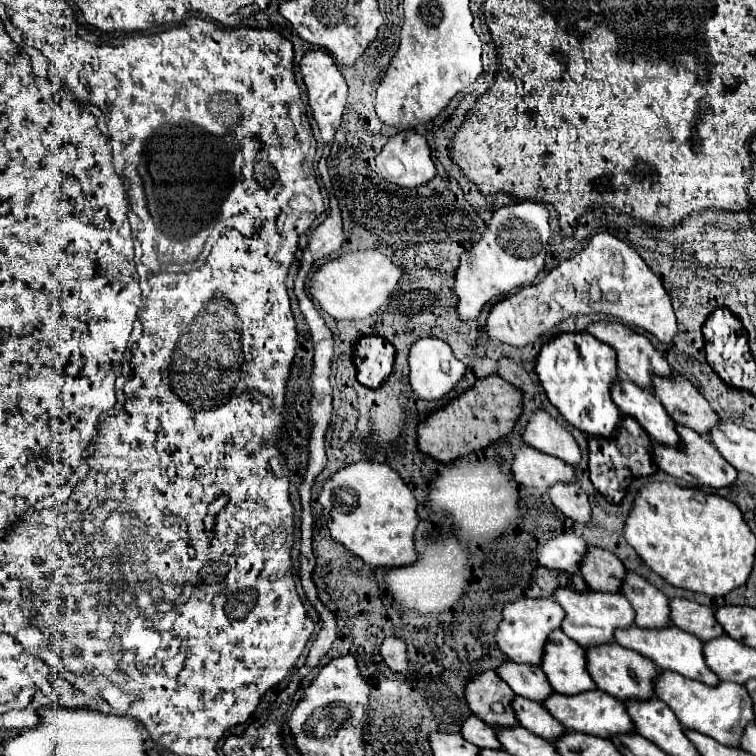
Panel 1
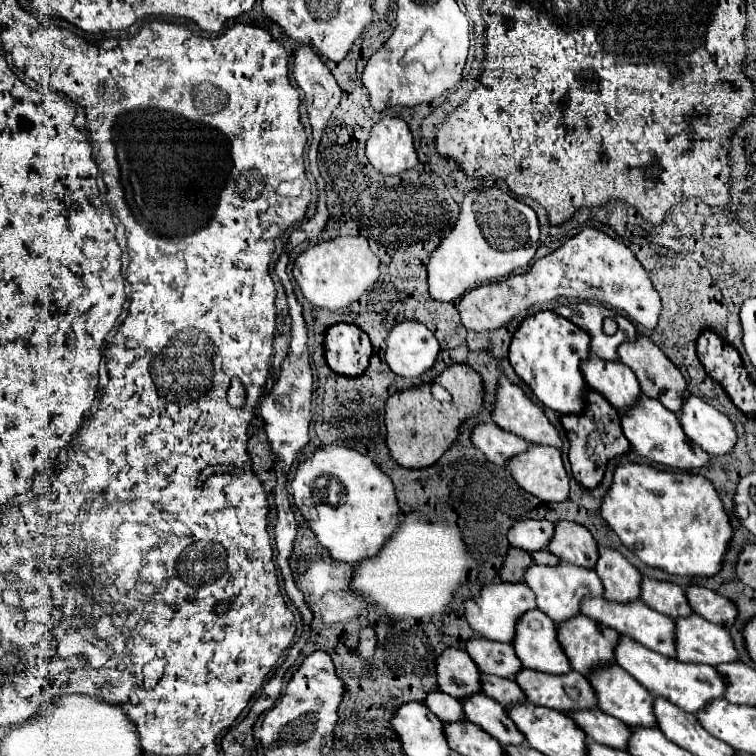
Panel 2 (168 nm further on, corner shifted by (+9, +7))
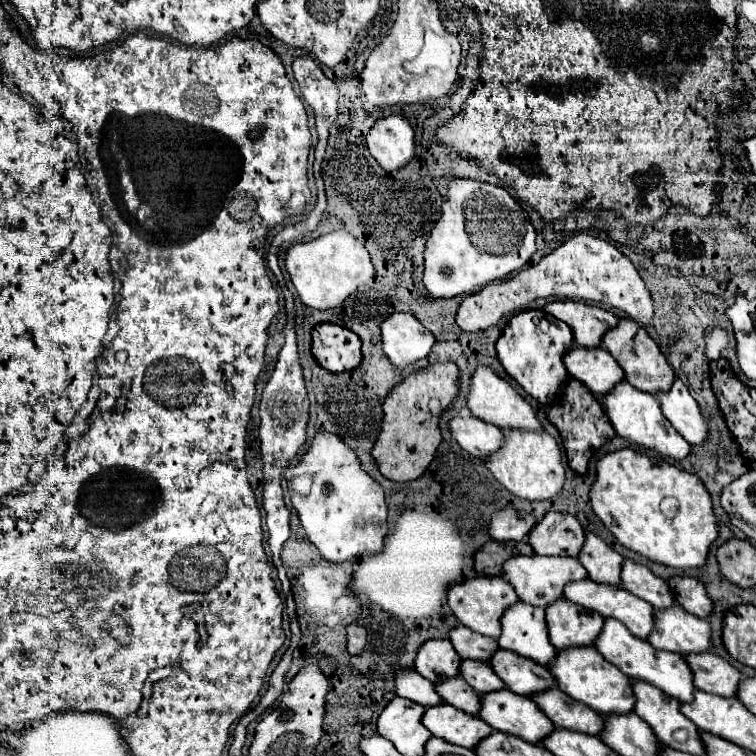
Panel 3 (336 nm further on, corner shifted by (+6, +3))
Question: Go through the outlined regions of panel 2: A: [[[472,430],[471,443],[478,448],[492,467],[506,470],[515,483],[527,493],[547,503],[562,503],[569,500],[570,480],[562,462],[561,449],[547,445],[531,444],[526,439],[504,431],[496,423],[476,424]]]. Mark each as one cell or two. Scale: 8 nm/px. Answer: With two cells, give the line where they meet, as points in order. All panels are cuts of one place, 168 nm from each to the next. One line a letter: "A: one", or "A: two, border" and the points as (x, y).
A: two, border (530, 443), (524, 452), (512, 457), (506, 463), (506, 469)

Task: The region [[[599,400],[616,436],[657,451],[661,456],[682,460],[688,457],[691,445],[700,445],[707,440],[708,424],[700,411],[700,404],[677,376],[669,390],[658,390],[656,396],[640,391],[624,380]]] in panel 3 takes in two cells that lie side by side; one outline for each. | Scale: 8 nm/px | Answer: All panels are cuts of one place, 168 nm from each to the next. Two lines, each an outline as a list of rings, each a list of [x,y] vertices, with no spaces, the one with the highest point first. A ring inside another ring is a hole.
[[[676,376],[669,390],[658,390],[656,399],[662,416],[687,443],[700,445],[707,440],[708,424],[700,411],[700,404],[681,379]]]
[[[624,380],[617,383],[616,388],[610,389],[609,393],[603,395],[599,400],[616,436],[620,435],[631,444],[636,443],[643,448],[652,449],[661,456],[673,458],[673,460],[682,460],[684,457],[688,457],[691,444],[687,443],[675,431],[673,425],[670,425],[669,421],[662,416],[661,406],[659,406],[656,396],[640,391]]]

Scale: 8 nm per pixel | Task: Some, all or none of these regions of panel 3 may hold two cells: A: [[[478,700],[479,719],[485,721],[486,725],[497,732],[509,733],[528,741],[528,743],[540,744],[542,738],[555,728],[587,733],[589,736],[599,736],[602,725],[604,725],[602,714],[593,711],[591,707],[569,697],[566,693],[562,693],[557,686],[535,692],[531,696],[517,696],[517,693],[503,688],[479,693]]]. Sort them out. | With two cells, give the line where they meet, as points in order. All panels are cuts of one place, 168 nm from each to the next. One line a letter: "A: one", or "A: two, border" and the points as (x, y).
A: two, border (530, 696), (529, 698), (555, 727)

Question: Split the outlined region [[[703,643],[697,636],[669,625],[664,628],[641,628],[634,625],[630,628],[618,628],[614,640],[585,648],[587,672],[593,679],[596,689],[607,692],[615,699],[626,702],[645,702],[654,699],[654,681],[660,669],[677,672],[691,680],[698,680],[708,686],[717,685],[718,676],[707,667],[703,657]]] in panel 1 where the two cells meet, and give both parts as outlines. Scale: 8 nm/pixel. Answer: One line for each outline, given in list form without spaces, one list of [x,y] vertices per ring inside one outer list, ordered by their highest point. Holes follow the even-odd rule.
[[[636,625],[624,629],[618,628],[614,633],[614,639],[620,647],[629,648],[632,651],[639,652],[642,656],[646,656],[652,663],[655,663],[658,669],[677,672],[685,678],[698,680],[708,686],[714,686],[720,682],[718,676],[707,667],[706,657],[703,657],[701,640],[675,625],[664,628],[641,628]]]
[[[615,639],[610,643],[585,648],[585,657],[587,672],[599,691],[615,696],[615,699],[621,700],[623,703],[645,702],[657,696],[657,693],[654,692],[654,681],[660,674],[660,669],[646,656],[640,655],[639,652],[620,647]]]

